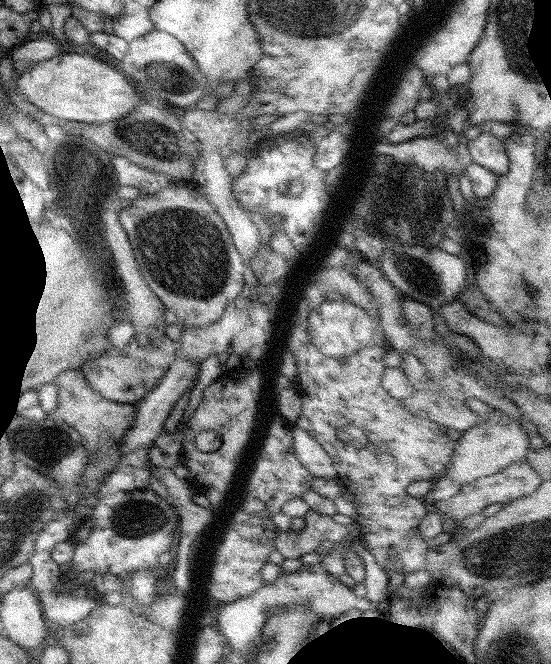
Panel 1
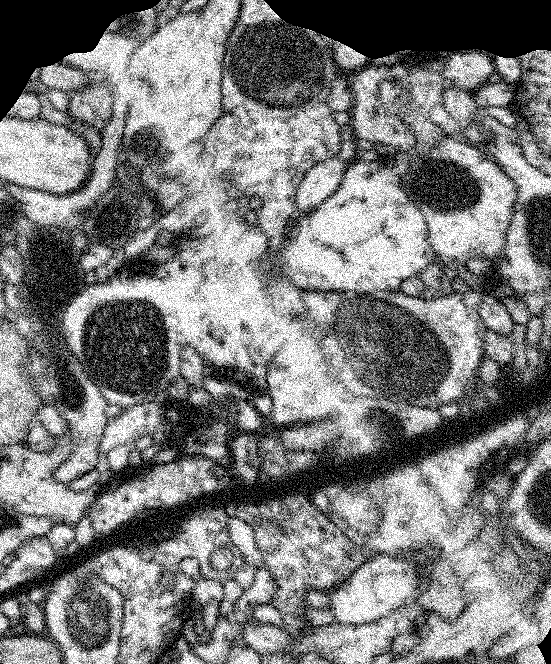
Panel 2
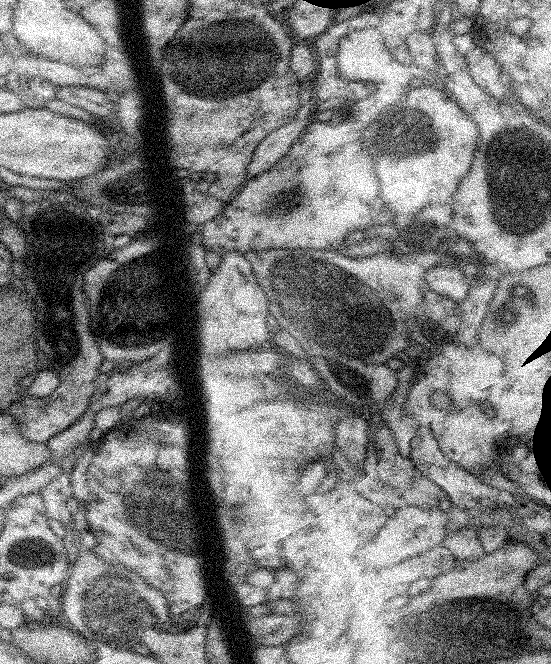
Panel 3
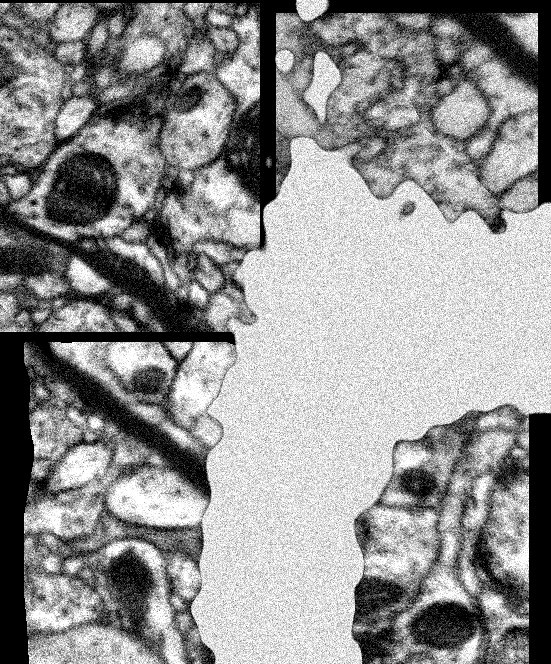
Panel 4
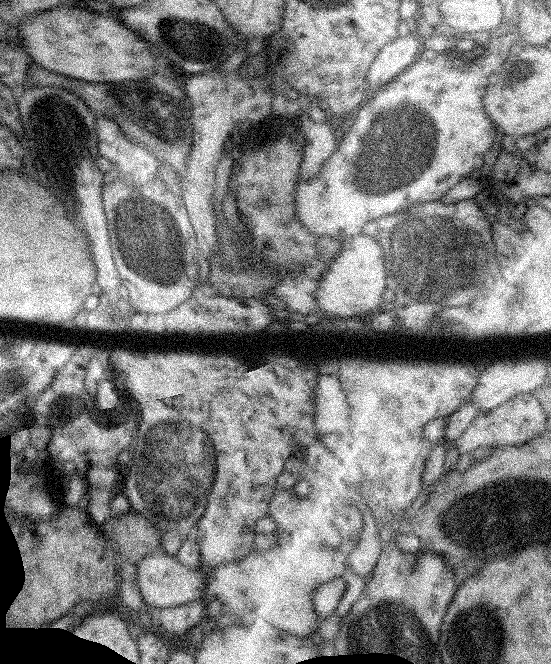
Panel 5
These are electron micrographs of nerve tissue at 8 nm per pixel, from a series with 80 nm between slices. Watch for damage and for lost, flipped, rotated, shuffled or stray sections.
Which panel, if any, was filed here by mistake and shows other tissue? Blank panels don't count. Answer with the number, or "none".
none

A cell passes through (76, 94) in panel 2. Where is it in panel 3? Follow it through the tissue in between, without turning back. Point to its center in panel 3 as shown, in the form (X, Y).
(92, 100)

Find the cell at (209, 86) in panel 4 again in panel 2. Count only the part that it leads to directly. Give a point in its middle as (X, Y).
(463, 197)

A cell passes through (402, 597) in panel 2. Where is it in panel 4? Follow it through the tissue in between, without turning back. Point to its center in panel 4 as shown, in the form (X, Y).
(526, 142)

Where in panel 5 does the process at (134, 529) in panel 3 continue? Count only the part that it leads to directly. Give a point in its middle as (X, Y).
(249, 390)

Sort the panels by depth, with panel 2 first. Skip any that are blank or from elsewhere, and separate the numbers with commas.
2, 3, 1, 5, 4

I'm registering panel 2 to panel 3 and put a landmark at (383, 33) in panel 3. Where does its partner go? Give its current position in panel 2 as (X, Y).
(421, 89)

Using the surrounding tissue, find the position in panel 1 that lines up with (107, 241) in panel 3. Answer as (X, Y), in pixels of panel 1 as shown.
(126, 187)

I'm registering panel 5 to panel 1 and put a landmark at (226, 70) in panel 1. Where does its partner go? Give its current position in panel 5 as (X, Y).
(249, 36)

